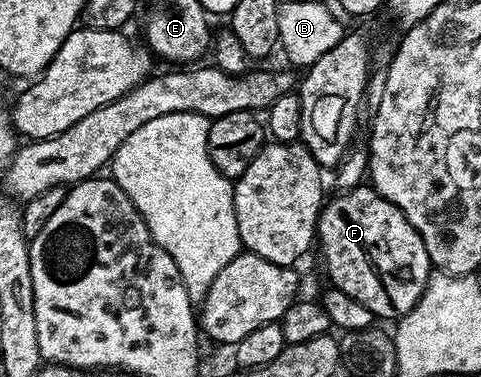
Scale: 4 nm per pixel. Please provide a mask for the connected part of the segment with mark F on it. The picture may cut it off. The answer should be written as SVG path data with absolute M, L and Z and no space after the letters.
M361 184L335 196L337 198L329 197L323 203L320 219L316 222L318 250L320 246L324 266L332 277L331 285L346 292L346 296L354 296L358 304L366 304L366 308L370 308L370 312L377 319L404 318L418 304L423 290L427 287L429 275L434 270L422 236L416 231L414 224L406 220L402 211L377 190L373 190L371 185Z

